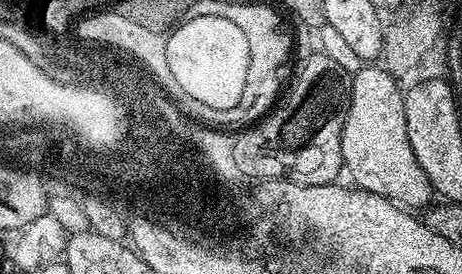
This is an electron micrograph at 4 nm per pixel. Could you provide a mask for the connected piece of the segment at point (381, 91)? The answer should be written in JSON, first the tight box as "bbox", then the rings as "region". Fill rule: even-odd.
{"bbox":[342,65,435,208],"region":[[[363,65],[353,75],[350,107],[342,129],[342,165],[345,173],[350,173],[348,178],[351,183],[367,189],[369,193],[391,199],[403,207],[426,208],[435,197],[428,176],[424,176],[424,168],[420,168],[408,144],[404,91],[399,86],[399,79],[393,78],[381,65]]]}

